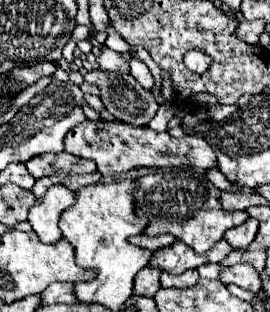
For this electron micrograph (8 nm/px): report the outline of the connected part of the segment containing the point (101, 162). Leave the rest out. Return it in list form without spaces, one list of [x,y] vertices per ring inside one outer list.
[[[89,121],[79,123],[65,137],[65,151],[77,157],[85,157],[97,163],[97,171],[103,177],[111,177],[117,173],[125,173],[137,167],[195,167],[195,169],[211,169],[217,167],[217,157],[205,137],[201,135],[185,135],[181,139],[171,137],[167,131],[157,133],[151,127],[133,127],[119,121]]]

